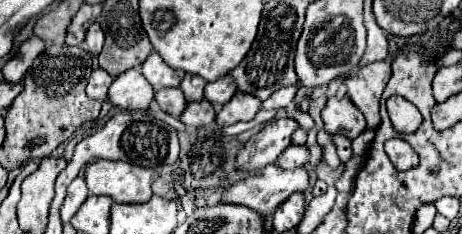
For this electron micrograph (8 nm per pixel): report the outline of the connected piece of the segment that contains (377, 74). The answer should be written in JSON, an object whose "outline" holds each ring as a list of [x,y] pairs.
{"outline":[[[378,61],[378,63],[370,63],[366,67],[360,67],[356,73],[352,73],[344,79],[344,85],[348,89],[346,95],[366,117],[368,129],[374,129],[380,123],[378,103],[380,103],[380,95],[386,87],[390,75],[392,75],[390,63]]]}

